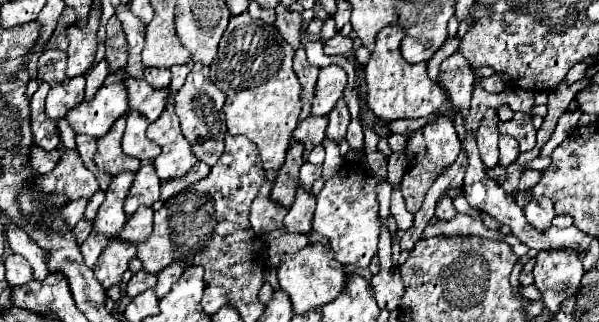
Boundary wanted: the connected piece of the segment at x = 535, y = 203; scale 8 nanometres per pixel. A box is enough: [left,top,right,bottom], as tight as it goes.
[524,197,556,231]

